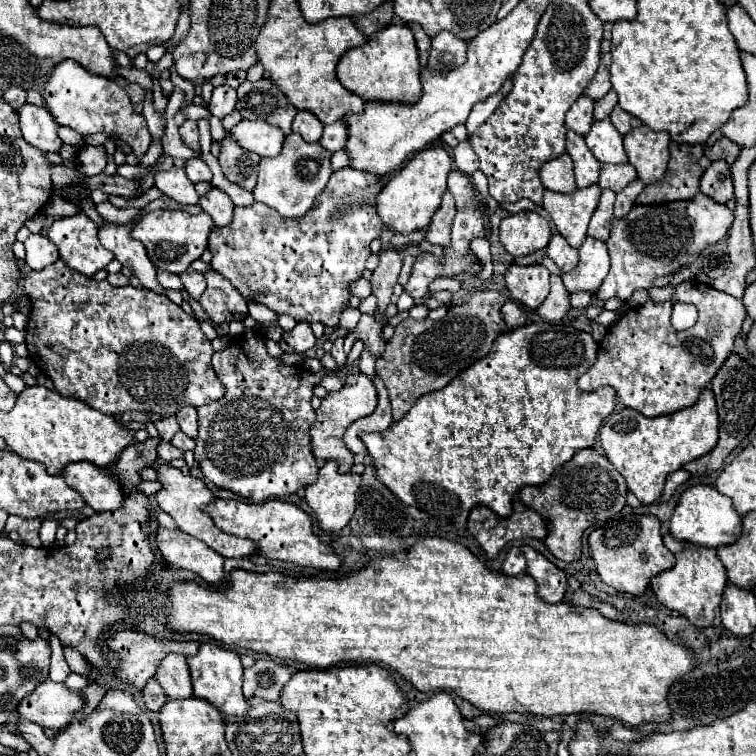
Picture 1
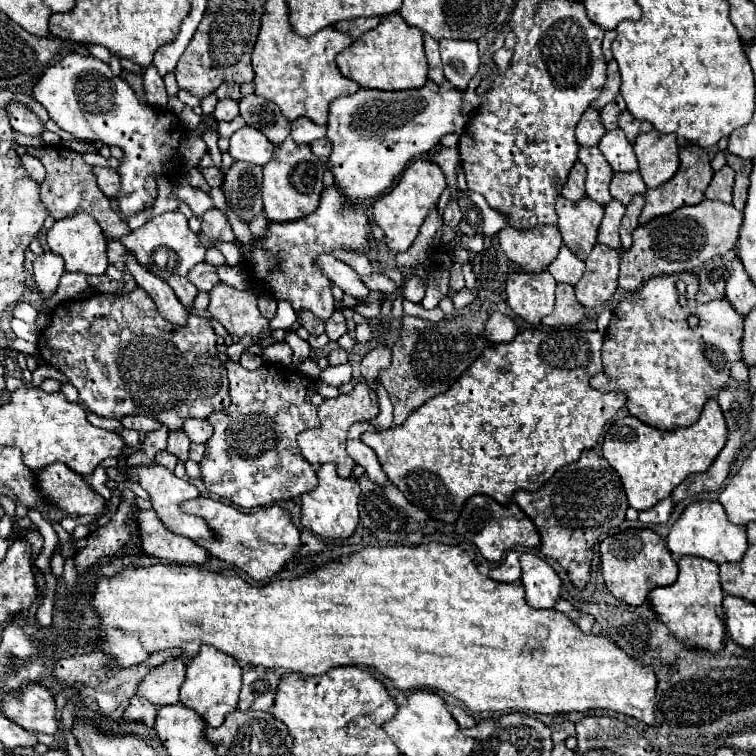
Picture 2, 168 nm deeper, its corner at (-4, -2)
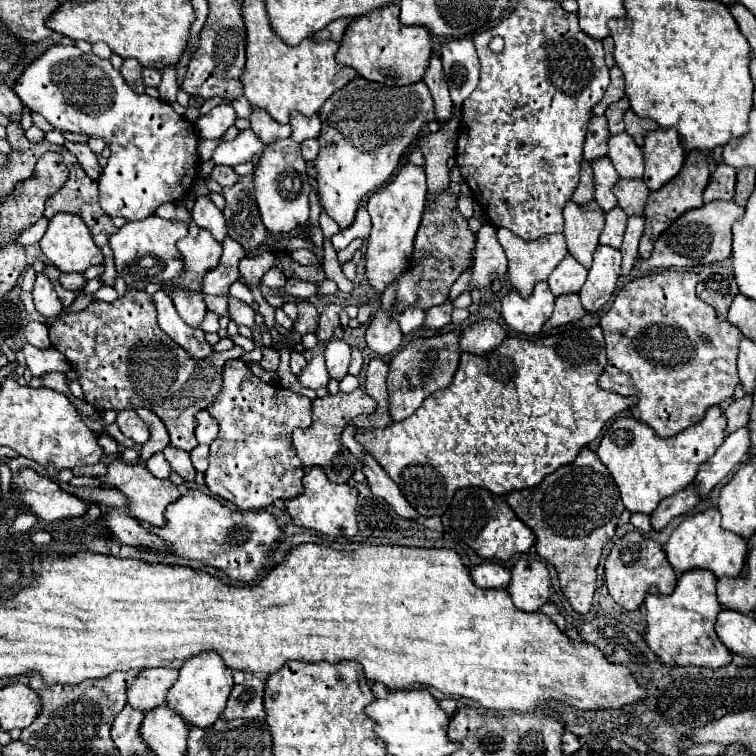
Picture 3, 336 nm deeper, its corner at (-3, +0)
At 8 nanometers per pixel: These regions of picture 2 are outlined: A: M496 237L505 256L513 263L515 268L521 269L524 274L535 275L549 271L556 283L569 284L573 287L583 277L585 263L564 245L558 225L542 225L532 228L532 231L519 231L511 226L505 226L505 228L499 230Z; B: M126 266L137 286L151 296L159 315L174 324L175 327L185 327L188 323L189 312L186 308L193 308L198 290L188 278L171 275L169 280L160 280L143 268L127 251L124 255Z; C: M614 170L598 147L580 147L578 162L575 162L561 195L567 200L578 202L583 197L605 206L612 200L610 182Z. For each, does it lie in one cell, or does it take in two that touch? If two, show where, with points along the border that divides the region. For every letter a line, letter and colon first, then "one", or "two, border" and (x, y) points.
A: two, border (564, 245), (548, 264), (548, 270)
B: two, border (167, 281), (166, 283), (174, 296), (185, 308)
C: two, border (578, 161), (584, 166), (586, 171), (584, 181), (586, 196)

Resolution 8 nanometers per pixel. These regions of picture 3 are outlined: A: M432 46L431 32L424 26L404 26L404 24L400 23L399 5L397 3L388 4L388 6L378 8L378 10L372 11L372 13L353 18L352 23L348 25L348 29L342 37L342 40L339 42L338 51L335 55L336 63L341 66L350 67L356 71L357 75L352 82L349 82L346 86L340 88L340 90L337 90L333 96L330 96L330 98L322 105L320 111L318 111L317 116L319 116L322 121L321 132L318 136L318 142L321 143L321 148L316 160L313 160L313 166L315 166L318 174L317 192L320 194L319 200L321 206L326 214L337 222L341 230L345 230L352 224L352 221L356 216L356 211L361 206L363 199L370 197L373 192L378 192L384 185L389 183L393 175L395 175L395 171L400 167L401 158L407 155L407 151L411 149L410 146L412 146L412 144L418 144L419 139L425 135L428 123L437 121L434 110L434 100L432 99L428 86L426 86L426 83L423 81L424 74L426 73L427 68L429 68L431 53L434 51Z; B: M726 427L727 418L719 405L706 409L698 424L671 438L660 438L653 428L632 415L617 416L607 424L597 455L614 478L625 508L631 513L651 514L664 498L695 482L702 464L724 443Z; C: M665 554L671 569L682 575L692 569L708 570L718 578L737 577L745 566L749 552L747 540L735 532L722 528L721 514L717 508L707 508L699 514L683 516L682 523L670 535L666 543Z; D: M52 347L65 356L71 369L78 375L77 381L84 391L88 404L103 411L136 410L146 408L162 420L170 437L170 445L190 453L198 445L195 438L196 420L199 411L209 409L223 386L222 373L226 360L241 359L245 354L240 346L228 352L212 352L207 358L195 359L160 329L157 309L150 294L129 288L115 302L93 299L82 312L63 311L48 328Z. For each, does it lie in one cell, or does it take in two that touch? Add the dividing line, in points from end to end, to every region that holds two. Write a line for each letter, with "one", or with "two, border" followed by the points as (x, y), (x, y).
A: two, border (357, 75), (359, 74), (367, 79), (388, 86), (404, 85), (422, 80)
B: one
C: one
D: one

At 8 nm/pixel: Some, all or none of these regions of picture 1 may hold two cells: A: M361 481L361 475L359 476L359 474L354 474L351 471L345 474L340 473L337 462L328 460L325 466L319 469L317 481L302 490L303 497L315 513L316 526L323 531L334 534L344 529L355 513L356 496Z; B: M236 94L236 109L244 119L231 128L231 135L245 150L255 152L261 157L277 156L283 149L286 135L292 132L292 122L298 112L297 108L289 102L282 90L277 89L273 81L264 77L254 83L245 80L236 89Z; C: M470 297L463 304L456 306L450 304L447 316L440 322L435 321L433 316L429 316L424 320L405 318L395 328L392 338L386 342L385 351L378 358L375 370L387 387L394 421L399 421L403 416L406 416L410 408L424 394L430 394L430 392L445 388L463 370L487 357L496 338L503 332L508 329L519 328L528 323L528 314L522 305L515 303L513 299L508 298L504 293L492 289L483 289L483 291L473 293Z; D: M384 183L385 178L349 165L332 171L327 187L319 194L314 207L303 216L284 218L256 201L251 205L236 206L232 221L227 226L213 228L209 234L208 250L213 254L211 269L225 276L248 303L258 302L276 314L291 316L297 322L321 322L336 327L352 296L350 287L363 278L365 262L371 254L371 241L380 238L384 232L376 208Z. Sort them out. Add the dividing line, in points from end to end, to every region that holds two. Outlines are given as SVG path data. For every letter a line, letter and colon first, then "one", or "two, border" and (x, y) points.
A: one
B: two, border (243, 119), (264, 119), (276, 125), (285, 135)
C: two, border (509, 298), (500, 308), (500, 314), (507, 329)
D: one

